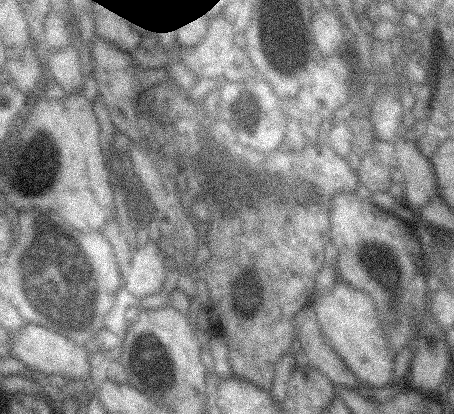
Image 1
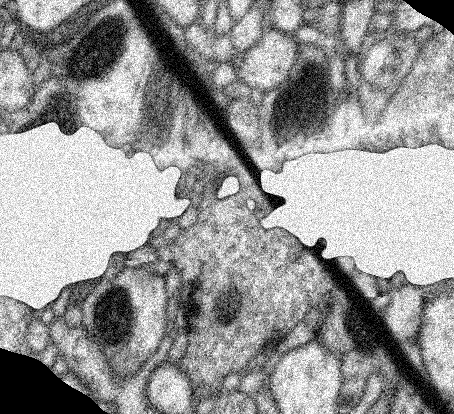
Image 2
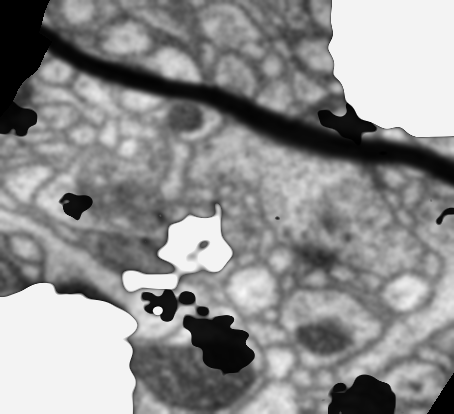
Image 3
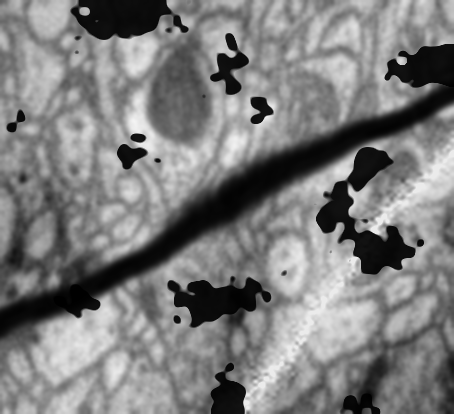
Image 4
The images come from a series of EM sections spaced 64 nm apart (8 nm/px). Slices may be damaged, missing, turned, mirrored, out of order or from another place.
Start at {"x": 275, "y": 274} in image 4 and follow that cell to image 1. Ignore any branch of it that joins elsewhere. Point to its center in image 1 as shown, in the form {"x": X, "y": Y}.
{"x": 145, "y": 276}

